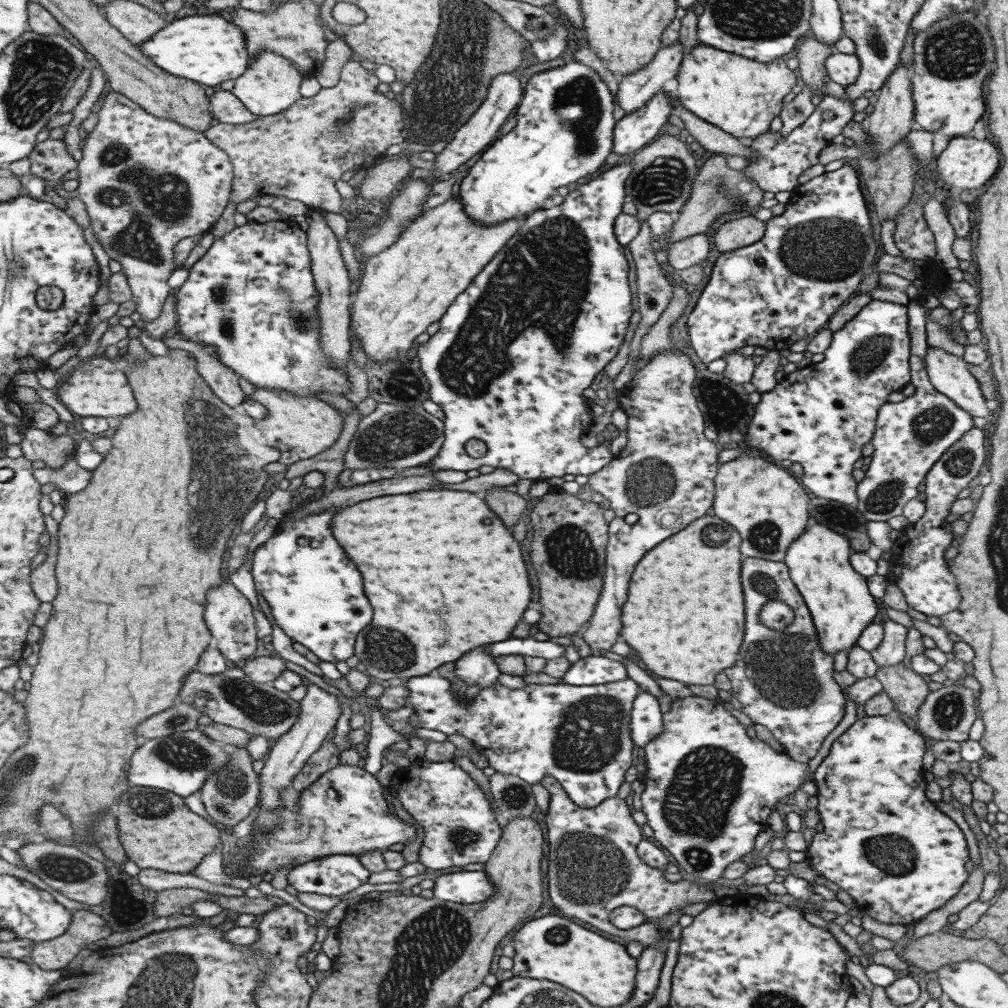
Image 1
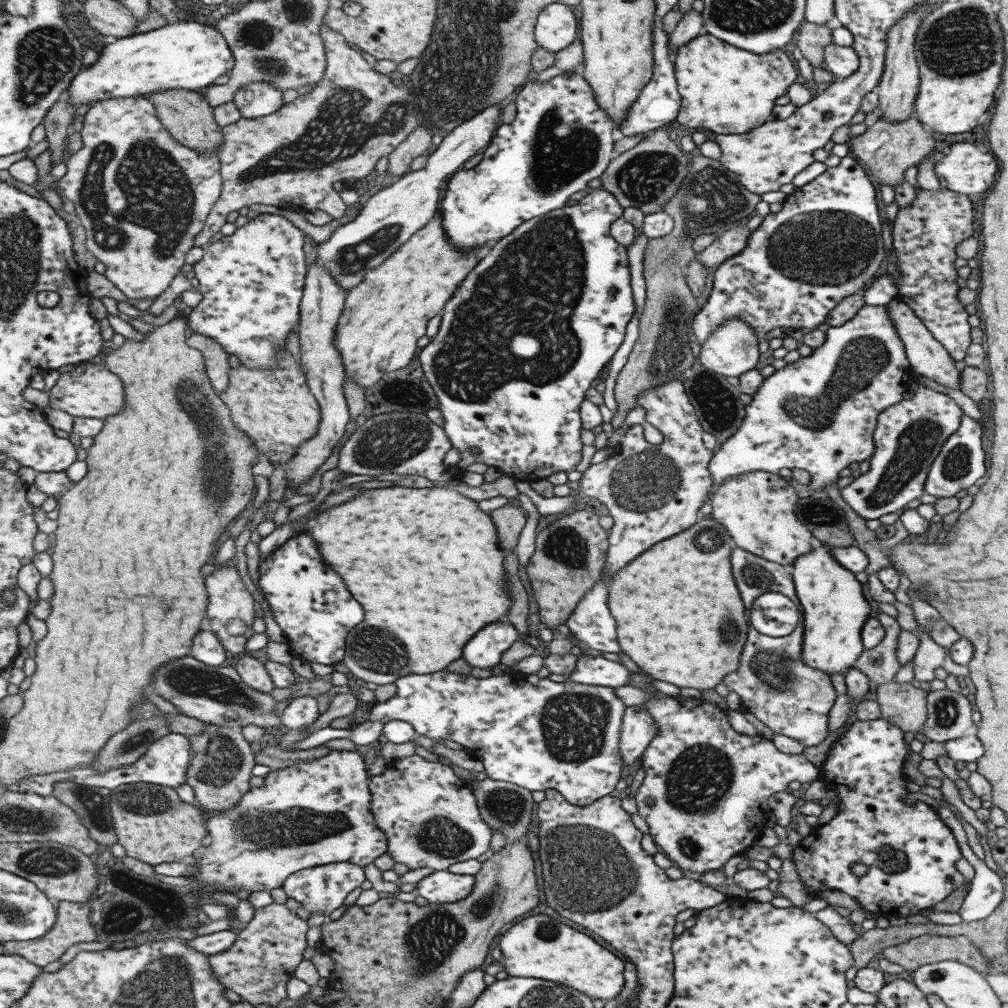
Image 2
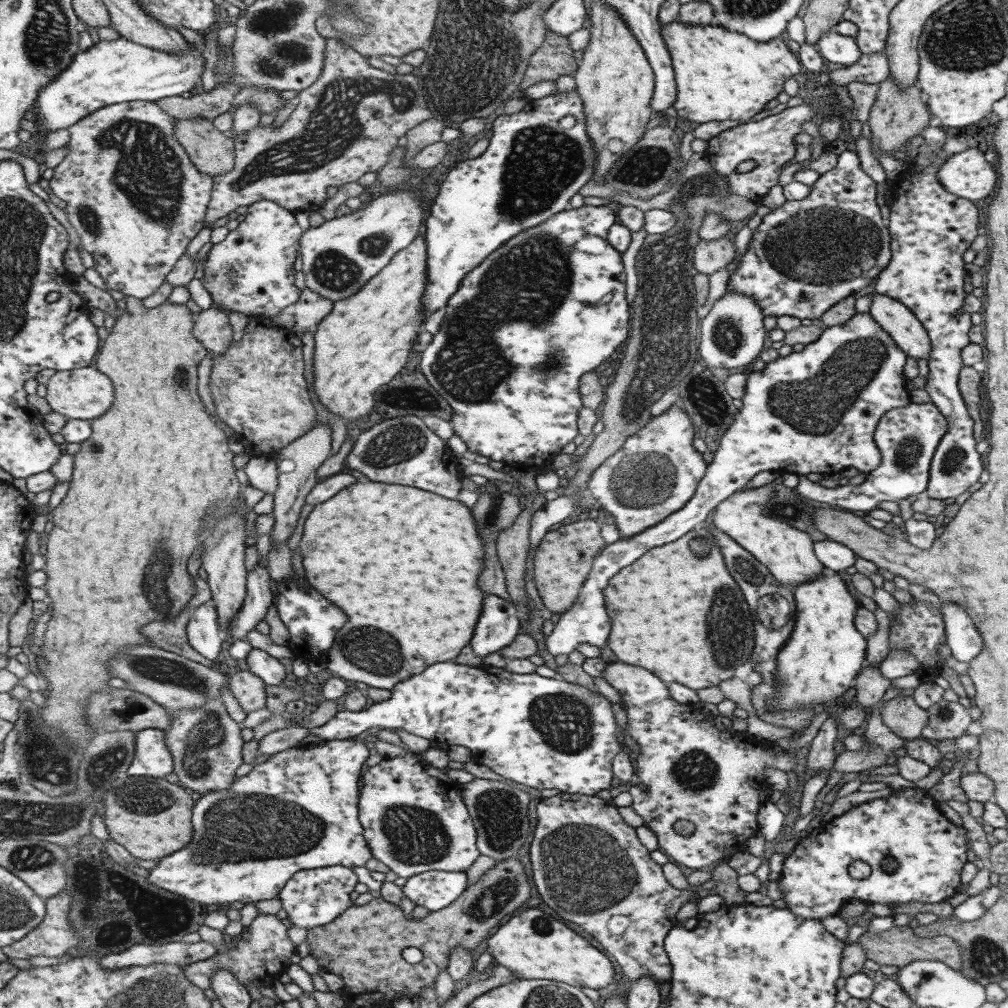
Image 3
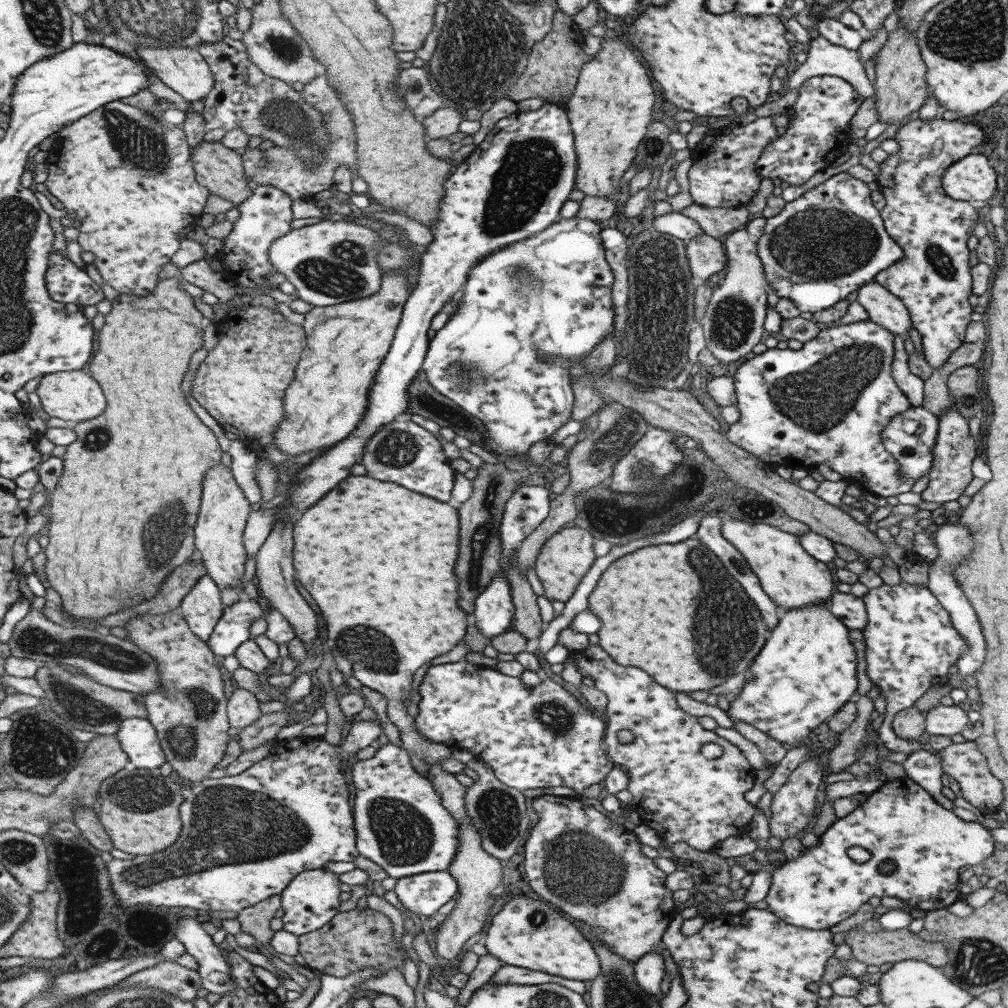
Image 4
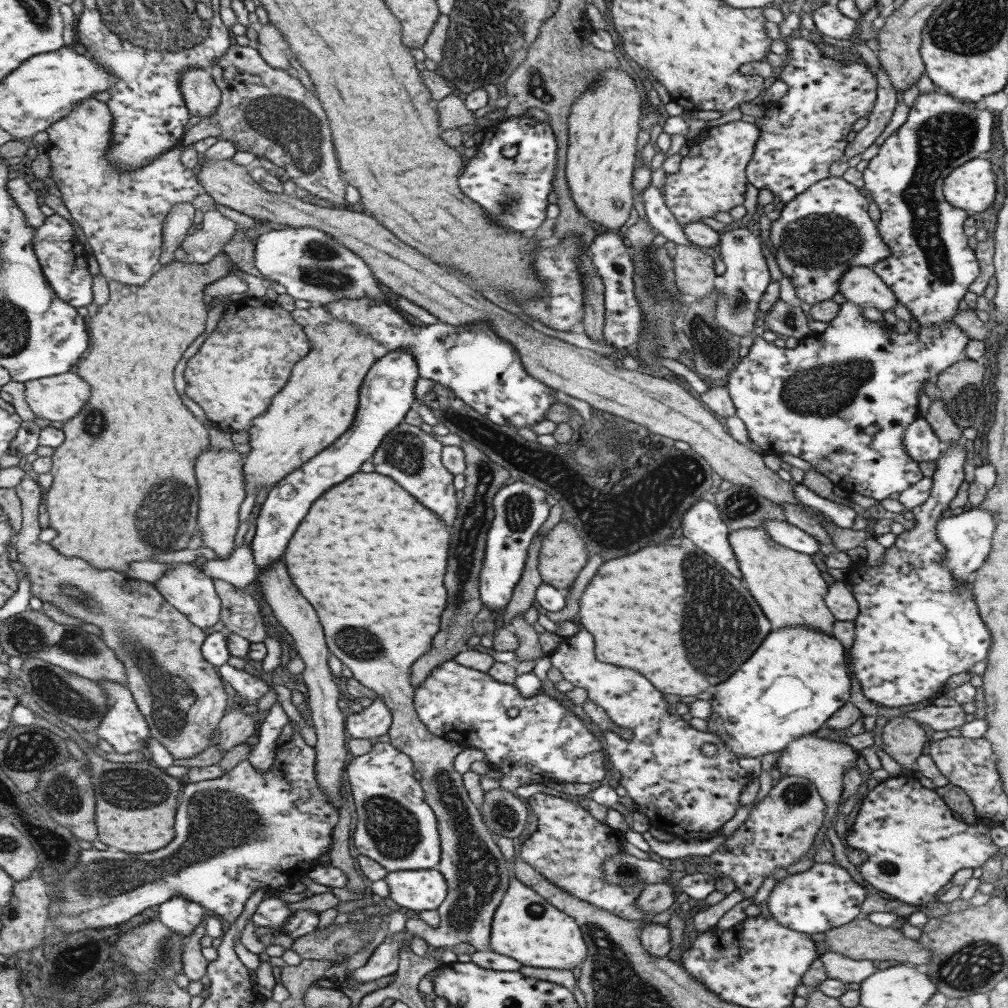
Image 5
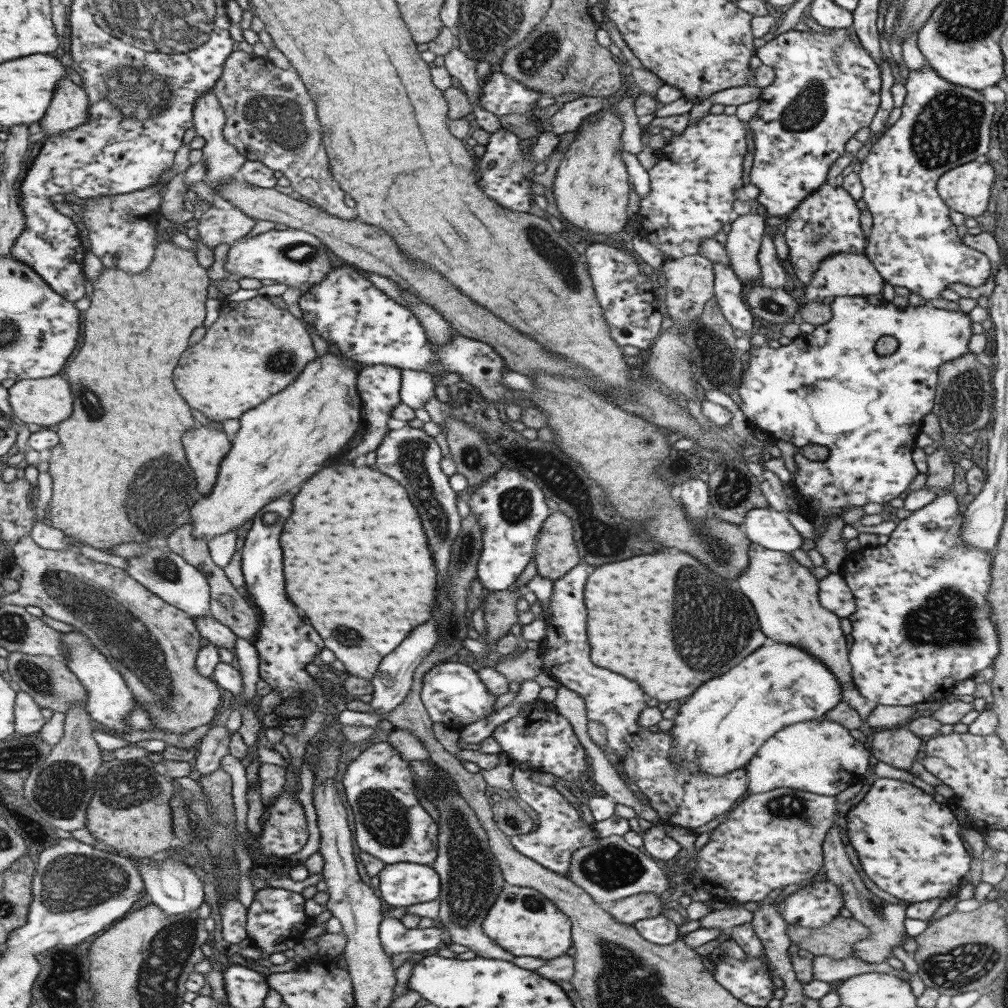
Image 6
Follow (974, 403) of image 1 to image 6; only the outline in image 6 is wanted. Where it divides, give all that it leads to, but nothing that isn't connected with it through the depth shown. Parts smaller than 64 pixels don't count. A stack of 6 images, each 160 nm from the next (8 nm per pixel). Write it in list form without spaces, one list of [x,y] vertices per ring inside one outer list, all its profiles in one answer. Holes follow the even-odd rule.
[[[836,252],[819,261],[818,267],[811,282],[805,287],[804,294],[808,301],[821,300],[825,297],[858,296],[866,298],[867,295],[881,292],[883,280],[875,271],[873,263],[864,253]]]

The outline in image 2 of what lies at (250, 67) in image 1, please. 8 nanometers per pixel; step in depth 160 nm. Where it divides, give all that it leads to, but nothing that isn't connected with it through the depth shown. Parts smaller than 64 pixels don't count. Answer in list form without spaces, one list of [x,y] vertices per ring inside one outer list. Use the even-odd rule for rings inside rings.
[[[250,82],[234,92],[232,101],[241,118],[256,119],[276,112],[282,105],[281,90],[266,82]]]

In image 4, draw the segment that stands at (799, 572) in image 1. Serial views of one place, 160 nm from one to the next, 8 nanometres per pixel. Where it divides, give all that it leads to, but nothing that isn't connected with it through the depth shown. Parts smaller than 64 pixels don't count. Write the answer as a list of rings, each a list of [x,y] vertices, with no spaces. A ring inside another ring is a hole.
[[[830,600],[828,602],[822,602],[822,604],[808,604],[807,606],[802,606],[801,608],[792,608],[779,617],[777,621],[777,626],[767,633],[767,640],[763,644],[763,648],[756,658],[748,666],[746,670],[747,677],[743,686],[741,686],[741,692],[735,696],[732,701],[729,701],[729,708],[726,710],[726,715],[734,722],[744,722],[753,728],[763,732],[775,740],[777,743],[783,745],[797,745],[805,736],[808,736],[818,724],[826,721],[831,715],[835,714],[843,706],[843,703],[847,702],[853,693],[857,689],[857,679],[855,675],[855,652],[848,639],[848,629],[835,618],[835,616],[830,613]]]

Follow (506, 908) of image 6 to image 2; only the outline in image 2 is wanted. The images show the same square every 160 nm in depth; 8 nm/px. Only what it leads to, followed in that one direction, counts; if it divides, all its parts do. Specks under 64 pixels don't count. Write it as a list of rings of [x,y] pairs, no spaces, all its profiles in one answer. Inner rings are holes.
[[[545,914],[527,916],[497,938],[502,967],[508,976],[536,978],[561,983],[603,1002],[623,986],[624,963],[591,937],[554,921]]]

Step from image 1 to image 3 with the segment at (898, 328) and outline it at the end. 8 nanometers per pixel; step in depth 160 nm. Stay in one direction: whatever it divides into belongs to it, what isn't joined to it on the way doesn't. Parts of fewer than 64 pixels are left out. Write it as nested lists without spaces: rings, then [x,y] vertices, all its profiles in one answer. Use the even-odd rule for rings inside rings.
[[[868,312],[865,313],[855,313],[847,322],[840,325],[831,325],[826,329],[821,331],[821,334],[809,344],[804,345],[803,349],[798,352],[791,351],[789,354],[783,357],[777,357],[771,362],[765,363],[762,370],[753,371],[746,374],[746,386],[743,389],[743,396],[740,398],[742,402],[741,408],[737,411],[735,420],[727,427],[725,433],[722,434],[718,440],[718,446],[713,448],[713,458],[711,462],[707,465],[704,475],[701,480],[697,483],[696,489],[694,490],[693,496],[681,507],[678,511],[672,512],[669,516],[666,516],[663,520],[655,523],[652,527],[644,528],[641,532],[638,532],[635,536],[630,536],[626,539],[618,539],[613,543],[606,544],[592,560],[592,565],[586,579],[581,585],[578,595],[575,597],[574,603],[559,616],[559,619],[554,623],[554,628],[549,636],[545,637],[545,647],[547,647],[547,652],[553,657],[559,655],[568,655],[573,652],[578,645],[588,644],[595,646],[596,648],[602,648],[605,644],[605,638],[609,634],[609,616],[605,612],[605,606],[603,606],[603,588],[607,586],[607,580],[623,566],[631,564],[633,560],[637,560],[643,552],[647,552],[651,546],[661,546],[662,544],[667,544],[681,538],[683,534],[689,532],[695,526],[700,526],[701,524],[706,524],[708,522],[709,515],[711,511],[722,501],[725,500],[731,493],[736,490],[740,490],[745,483],[753,478],[754,474],[757,472],[763,472],[763,470],[773,471],[778,474],[789,473],[795,475],[806,475],[811,474],[811,472],[817,472],[817,474],[827,475],[830,473],[840,472],[846,468],[856,468],[860,472],[868,473],[875,470],[879,466],[881,457],[879,449],[874,443],[874,430],[876,429],[876,424],[878,423],[881,416],[885,414],[888,410],[892,408],[901,407],[903,405],[909,404],[909,392],[906,390],[904,385],[904,380],[900,375],[903,370],[903,364],[905,362],[906,354],[897,348],[897,345],[893,342],[893,339],[871,318]]]

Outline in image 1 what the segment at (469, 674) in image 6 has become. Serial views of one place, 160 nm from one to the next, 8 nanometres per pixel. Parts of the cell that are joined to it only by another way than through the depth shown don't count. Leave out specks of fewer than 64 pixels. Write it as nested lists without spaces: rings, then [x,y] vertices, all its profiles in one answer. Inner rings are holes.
[[[436,673],[410,677],[403,685],[410,692],[406,707],[413,708],[412,716],[408,717],[412,728],[429,728],[439,730],[444,736],[459,734],[467,738],[485,756],[495,773],[512,774],[530,785],[550,776],[561,785],[569,800],[581,808],[593,808],[605,798],[615,797],[624,782],[625,770],[631,766],[633,744],[629,738],[629,713],[640,689],[627,676],[598,689],[558,683],[526,684],[519,690],[508,690],[497,681],[493,686],[480,690],[469,702],[464,697],[457,702],[449,682]]]

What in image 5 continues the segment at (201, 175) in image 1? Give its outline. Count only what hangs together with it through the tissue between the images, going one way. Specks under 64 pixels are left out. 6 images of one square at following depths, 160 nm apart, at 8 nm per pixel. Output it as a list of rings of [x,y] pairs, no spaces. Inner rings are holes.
[[[94,97],[78,102],[74,106],[74,111],[53,123],[46,130],[49,135],[46,146],[50,159],[49,180],[59,189],[64,205],[85,234],[94,252],[92,260],[99,264],[100,275],[108,283],[121,282],[131,286],[145,286],[161,266],[164,222],[169,212],[177,204],[190,203],[195,196],[204,193],[204,188],[198,183],[192,170],[183,165],[181,145],[139,169],[123,171],[111,165],[111,160],[107,159],[107,156],[113,144],[113,123],[114,116],[108,103]]]

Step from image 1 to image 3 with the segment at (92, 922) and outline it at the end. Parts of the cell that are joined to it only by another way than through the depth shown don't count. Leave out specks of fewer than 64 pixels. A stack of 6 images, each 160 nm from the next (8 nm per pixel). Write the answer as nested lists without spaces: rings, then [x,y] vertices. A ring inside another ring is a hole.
[[[66,891],[47,901],[45,920],[34,931],[25,935],[18,943],[2,948],[8,958],[24,959],[33,956],[60,957],[77,948],[79,937],[69,925],[69,910],[73,899]]]

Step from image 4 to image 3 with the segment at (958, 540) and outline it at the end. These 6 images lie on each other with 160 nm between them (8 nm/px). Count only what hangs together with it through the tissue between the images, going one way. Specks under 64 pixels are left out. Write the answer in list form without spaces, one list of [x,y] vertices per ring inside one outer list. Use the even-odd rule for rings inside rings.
[[[940,601],[940,613],[944,622],[947,647],[957,662],[969,663],[983,648],[983,640],[977,634],[971,618],[955,603]]]

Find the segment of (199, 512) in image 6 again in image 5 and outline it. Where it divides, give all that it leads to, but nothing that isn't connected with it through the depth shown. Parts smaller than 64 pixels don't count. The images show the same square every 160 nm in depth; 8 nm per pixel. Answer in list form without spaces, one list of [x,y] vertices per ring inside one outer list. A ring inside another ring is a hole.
[[[295,306],[290,315],[302,326],[310,349],[293,365],[287,382],[272,396],[267,410],[250,420],[247,440],[250,450],[241,454],[246,492],[273,487],[351,426],[363,377],[380,354],[376,340],[368,338],[356,324],[335,320],[322,306],[305,309]]]

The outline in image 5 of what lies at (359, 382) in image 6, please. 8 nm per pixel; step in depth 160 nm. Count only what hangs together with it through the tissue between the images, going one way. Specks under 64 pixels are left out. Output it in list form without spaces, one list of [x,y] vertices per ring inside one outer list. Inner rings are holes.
[[[398,348],[398,350],[380,353],[365,373],[359,387],[358,405],[351,426],[335,440],[335,444],[331,444],[331,446],[327,447],[327,450],[319,452],[313,460],[307,460],[307,464],[303,464],[301,468],[297,468],[297,470],[291,472],[291,476],[287,475],[287,478],[282,478],[268,490],[266,499],[263,500],[263,503],[259,507],[258,515],[255,517],[255,532],[250,541],[251,556],[256,566],[256,577],[257,569],[270,566],[272,562],[276,562],[277,558],[283,554],[285,544],[289,542],[289,538],[291,538],[293,530],[297,528],[297,524],[301,522],[301,518],[307,514],[307,508],[311,506],[311,502],[315,498],[319,498],[325,492],[325,488],[329,488],[333,484],[339,484],[347,476],[351,476],[353,472],[357,472],[359,466],[367,458],[371,458],[371,455],[377,450],[383,437],[402,422],[409,409],[414,408],[413,387],[417,377],[419,377],[417,367],[410,352]]]

